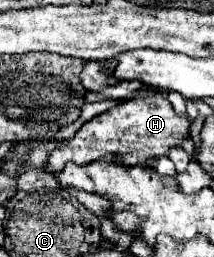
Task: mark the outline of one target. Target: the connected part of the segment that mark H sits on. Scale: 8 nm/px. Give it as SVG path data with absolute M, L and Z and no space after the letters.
M142 88L136 98L122 100L114 108L110 108L104 114L94 116L88 120L74 138L68 138L62 148L56 148L48 158L50 172L60 172L66 162L74 164L90 164L94 160L100 160L106 154L116 154L118 160L126 166L136 166L138 162L156 160L160 156L166 156L170 148L180 148L186 138L190 138L190 128L194 120L190 120L188 114L178 116L168 102L166 91Z

